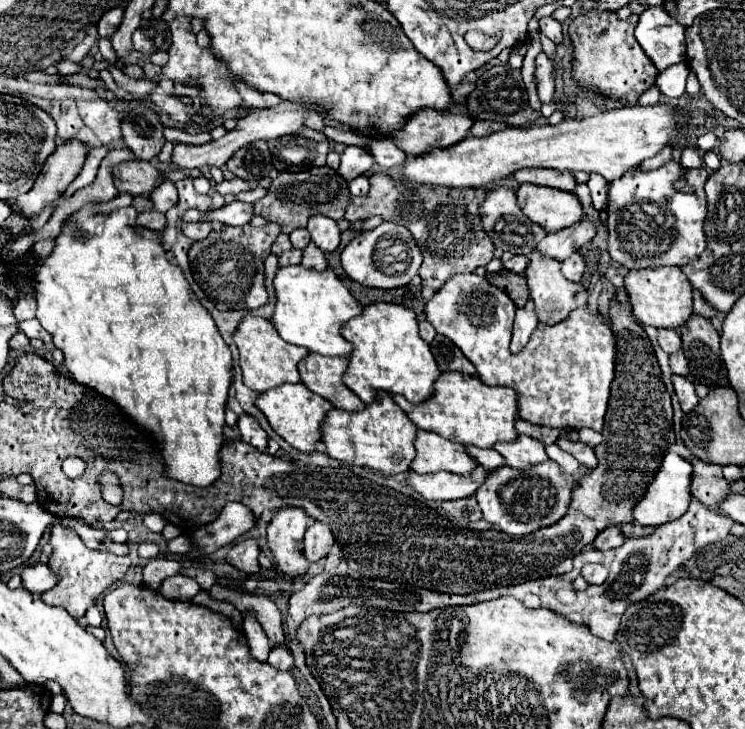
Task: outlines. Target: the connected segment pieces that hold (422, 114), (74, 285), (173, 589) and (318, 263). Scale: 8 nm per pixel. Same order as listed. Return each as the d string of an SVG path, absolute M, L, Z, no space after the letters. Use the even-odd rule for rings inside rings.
M421 109L409 119L405 119L403 127L399 131L393 131L389 139L407 155L421 155L429 147L449 147L455 145L457 141L467 137L469 127L473 125L473 119L463 113L453 113L453 111L437 111L437 109Z
M87 203L85 207L75 211L69 219L65 219L61 225L61 233L55 237L53 251L35 267L33 287L37 293L37 319L53 335L55 347L63 351L65 367L69 369L71 377L77 383L93 387L103 397L115 401L137 425L141 425L153 433L153 437L161 443L165 467L173 479L179 479L179 481L195 485L195 487L207 487L219 475L219 467L217 467L219 455L217 453L223 445L221 427L225 425L225 403L227 403L227 393L229 393L229 385L231 385L231 375L229 375L231 351L225 345L221 333L217 331L213 317L209 315L209 311L205 311L205 307L201 305L197 295L191 291L191 287L183 275L183 269L177 263L169 263L167 251L161 243L161 233L147 229L147 227L135 229L135 220L138 215L135 207L123 207L117 211L111 211L111 213L97 213L95 211L97 205L99 203Z
M173 575L161 581L159 593L167 599L193 599L201 591L199 583L187 575Z
M309 243L303 251L303 261L301 261L303 267L307 269L315 269L315 271L325 271L327 269L327 259L325 259L325 253L315 245L315 243Z

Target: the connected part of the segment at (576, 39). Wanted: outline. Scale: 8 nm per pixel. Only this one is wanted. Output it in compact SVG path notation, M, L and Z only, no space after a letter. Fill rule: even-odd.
M587 11L575 17L569 25L569 37L573 43L571 77L573 81L589 91L595 91L603 99L613 99L623 105L637 105L639 97L655 85L659 75L651 59L641 51L641 45L633 37L633 29L639 17L631 15L621 21L613 11Z

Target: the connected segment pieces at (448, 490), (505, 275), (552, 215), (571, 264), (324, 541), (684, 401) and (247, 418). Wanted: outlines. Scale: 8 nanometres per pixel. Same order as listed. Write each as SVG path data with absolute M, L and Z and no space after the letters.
M477 467L477 471L469 477L453 475L447 471L437 471L429 475L417 475L415 471L407 471L407 483L425 499L431 501L451 501L451 499L463 499L477 491L477 487L487 477L487 471L483 467Z
M501 269L497 273L485 273L485 279L489 283L493 283L495 287L499 287L501 291L505 291L517 307L523 307L527 303L529 287L527 287L527 279L523 275Z
M521 185L517 189L521 211L547 231L559 231L583 219L583 205L575 193L541 185Z
M573 253L569 259L565 259L561 263L561 271L569 281L581 281L583 271L585 271L585 259L579 253Z
M313 521L305 531L305 557L309 561L319 561L329 553L333 543L333 533L321 521Z
M673 375L673 385L675 385L675 393L677 393L677 397L679 397L681 409L683 409L685 413L689 413L689 411L699 403L699 397L697 397L697 393L695 393L693 383L691 383L687 377Z
M239 415L237 421L241 439L253 447L257 447L259 451L267 451L267 433L261 429L261 425L257 423L257 419L253 419L251 415Z

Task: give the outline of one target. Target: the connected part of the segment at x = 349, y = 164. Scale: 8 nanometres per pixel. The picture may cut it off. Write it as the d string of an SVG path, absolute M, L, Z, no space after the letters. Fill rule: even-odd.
M349 145L349 147L345 147L345 151L341 155L339 173L345 179L353 179L353 177L359 177L359 175L371 171L373 165L375 165L375 161L373 161L373 155L367 147Z

